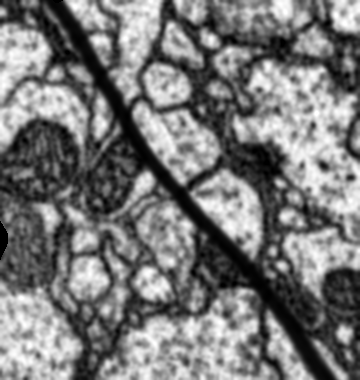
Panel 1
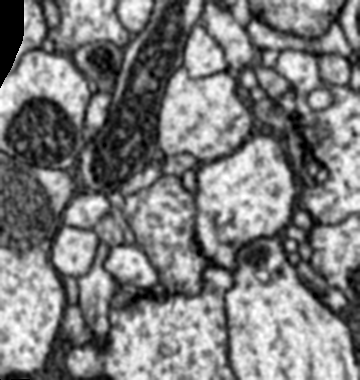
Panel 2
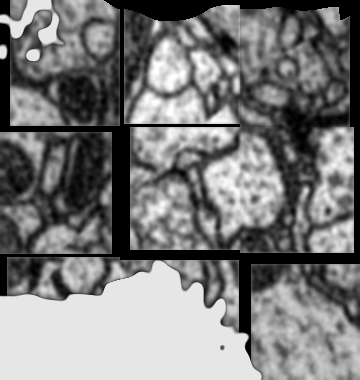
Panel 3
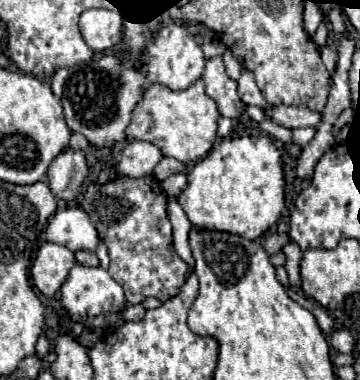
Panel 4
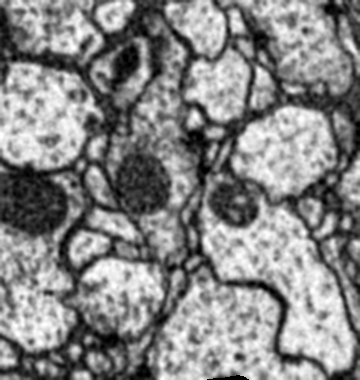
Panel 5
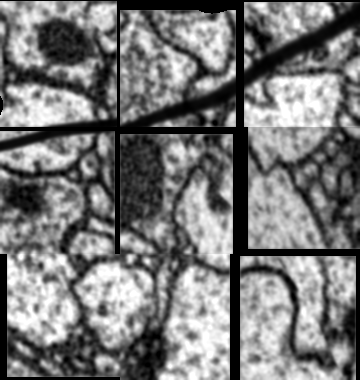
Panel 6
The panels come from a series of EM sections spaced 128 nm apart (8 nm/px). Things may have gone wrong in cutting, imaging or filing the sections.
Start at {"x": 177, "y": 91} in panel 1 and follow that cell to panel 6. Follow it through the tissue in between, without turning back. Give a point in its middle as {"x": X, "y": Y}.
{"x": 206, "y": 33}

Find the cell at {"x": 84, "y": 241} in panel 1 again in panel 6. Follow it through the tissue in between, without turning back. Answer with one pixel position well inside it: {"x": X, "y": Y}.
{"x": 124, "y": 239}

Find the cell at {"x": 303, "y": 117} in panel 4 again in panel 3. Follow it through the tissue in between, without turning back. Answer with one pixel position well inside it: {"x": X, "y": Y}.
{"x": 279, "y": 98}

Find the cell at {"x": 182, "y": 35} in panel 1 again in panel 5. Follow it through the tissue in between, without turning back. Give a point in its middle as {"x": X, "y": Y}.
{"x": 264, "y": 92}

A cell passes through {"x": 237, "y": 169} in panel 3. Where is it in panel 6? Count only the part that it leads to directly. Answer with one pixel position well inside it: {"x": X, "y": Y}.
{"x": 303, "y": 114}

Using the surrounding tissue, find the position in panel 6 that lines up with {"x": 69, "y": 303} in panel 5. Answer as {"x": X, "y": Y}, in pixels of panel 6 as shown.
{"x": 78, "y": 301}

